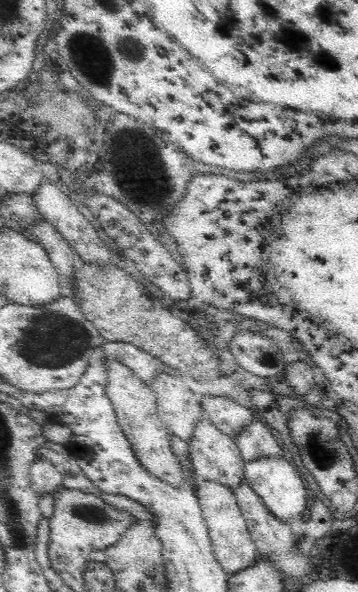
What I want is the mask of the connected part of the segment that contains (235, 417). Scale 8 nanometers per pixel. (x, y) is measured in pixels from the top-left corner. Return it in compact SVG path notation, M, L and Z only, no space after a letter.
M201 396L199 401L205 418L230 439L236 440L236 436L256 420L249 409L227 397Z

